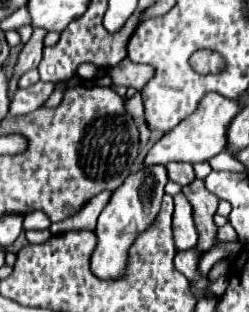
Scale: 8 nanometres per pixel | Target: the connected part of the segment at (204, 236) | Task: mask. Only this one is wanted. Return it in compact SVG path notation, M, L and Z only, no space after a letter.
M194 180L188 186L182 188L182 192L186 194L186 198L190 198L190 204L194 206L194 220L200 232L200 242L198 242L198 250L200 252L208 252L210 248L214 248L216 242L216 232L218 228L214 228L214 214L218 210L218 202L220 198L214 196L212 192L206 190L204 180Z

